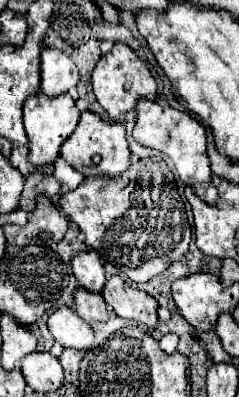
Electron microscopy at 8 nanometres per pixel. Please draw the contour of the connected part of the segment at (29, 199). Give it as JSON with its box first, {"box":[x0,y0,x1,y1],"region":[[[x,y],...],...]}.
{"box":[21,172,61,212],"region":[[[33,172],[25,180],[25,190],[21,192],[21,208],[27,210],[27,212],[33,212],[39,196],[51,198],[51,196],[55,196],[59,192],[61,192],[61,184],[51,174]]]}

